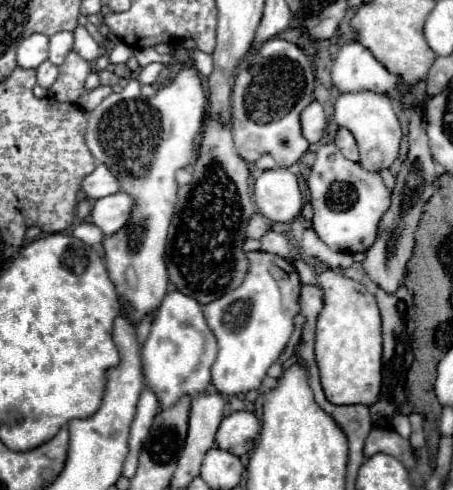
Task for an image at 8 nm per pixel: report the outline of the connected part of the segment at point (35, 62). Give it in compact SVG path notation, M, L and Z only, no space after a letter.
M30 35L26 37L16 51L18 67L36 69L42 61L48 59L48 37L46 35Z

